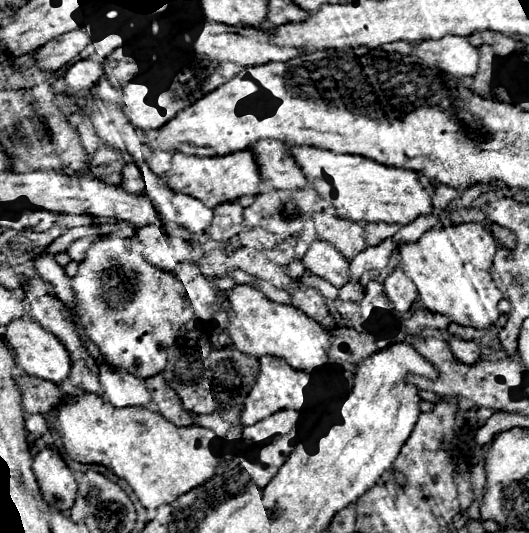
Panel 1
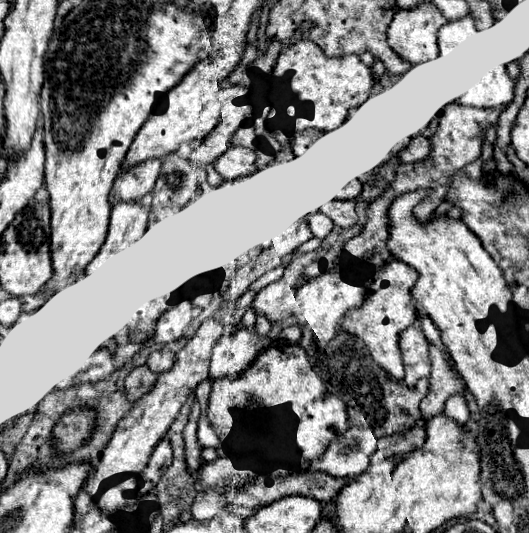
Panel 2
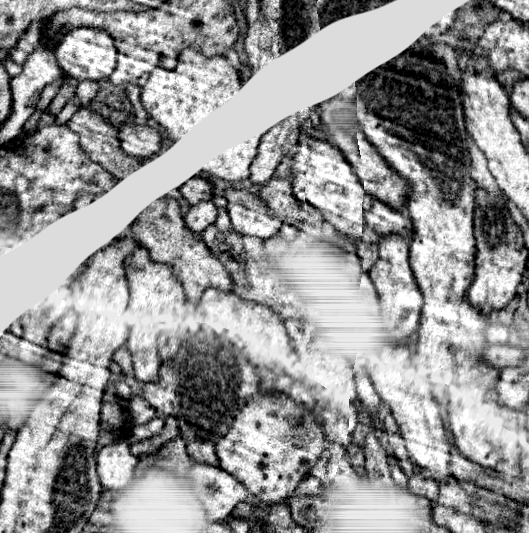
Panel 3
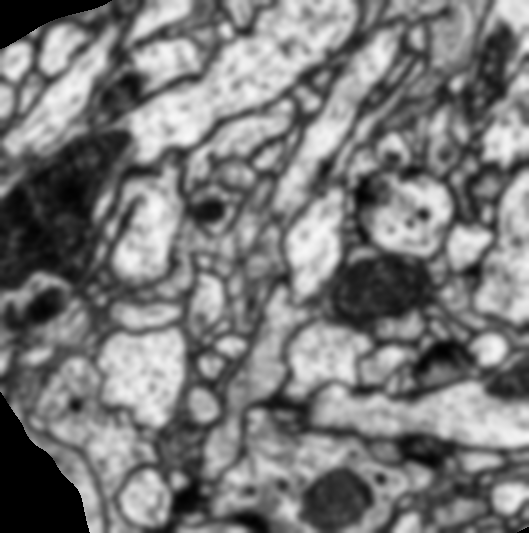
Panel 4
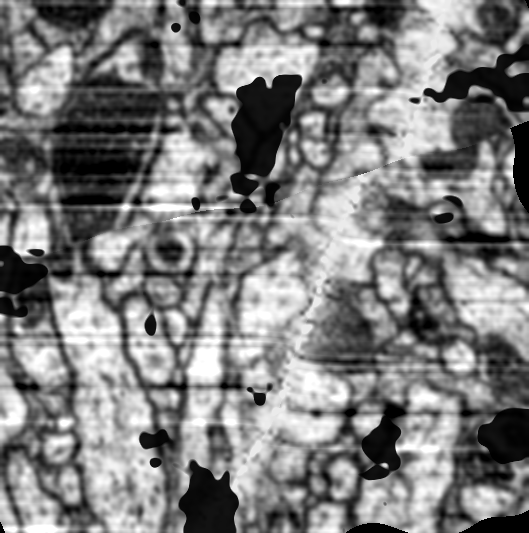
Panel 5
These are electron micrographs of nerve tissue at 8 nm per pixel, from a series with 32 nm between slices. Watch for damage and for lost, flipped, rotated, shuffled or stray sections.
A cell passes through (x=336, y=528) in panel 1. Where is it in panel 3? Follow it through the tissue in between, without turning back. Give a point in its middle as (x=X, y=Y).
(x=59, y=338)

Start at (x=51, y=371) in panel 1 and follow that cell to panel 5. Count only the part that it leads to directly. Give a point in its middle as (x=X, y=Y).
(x=330, y=528)

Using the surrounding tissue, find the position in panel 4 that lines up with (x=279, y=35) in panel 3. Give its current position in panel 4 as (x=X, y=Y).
(x=55, y=316)

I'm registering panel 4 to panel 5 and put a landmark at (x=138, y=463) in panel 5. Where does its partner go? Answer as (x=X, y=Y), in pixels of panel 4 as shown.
(x=306, y=49)

